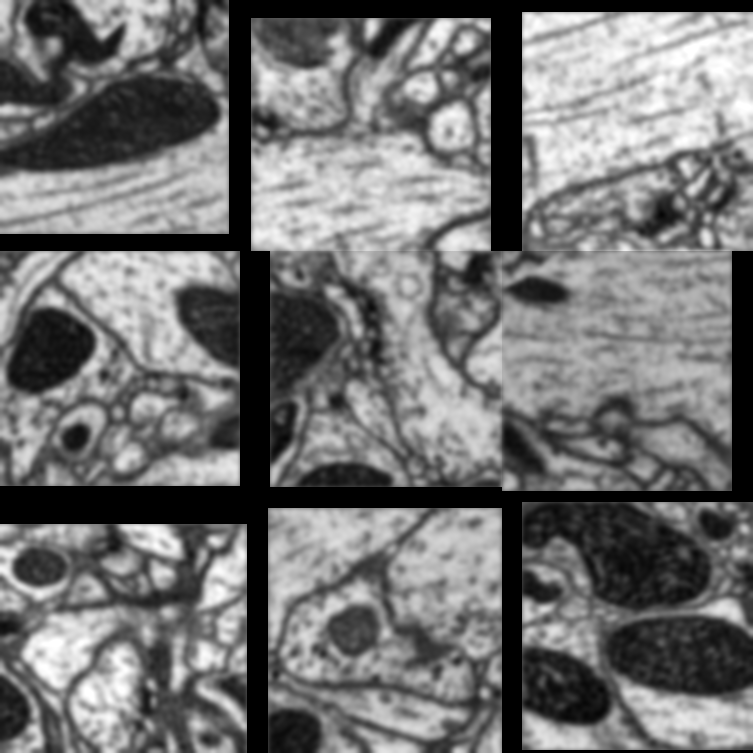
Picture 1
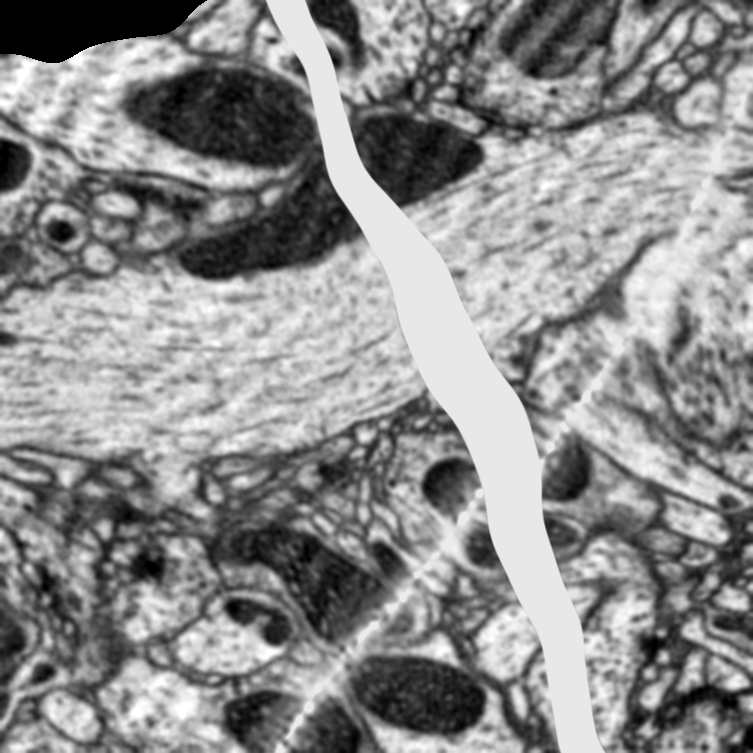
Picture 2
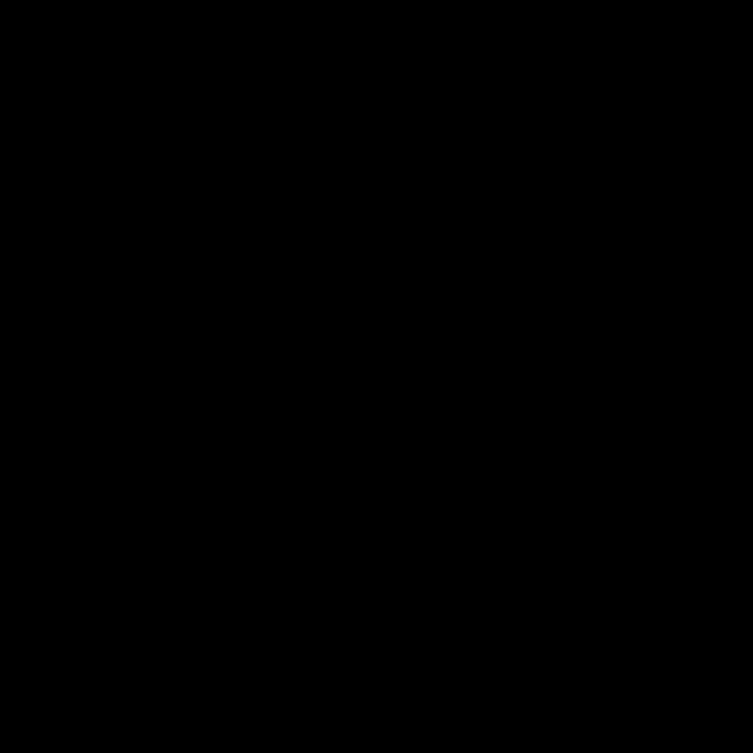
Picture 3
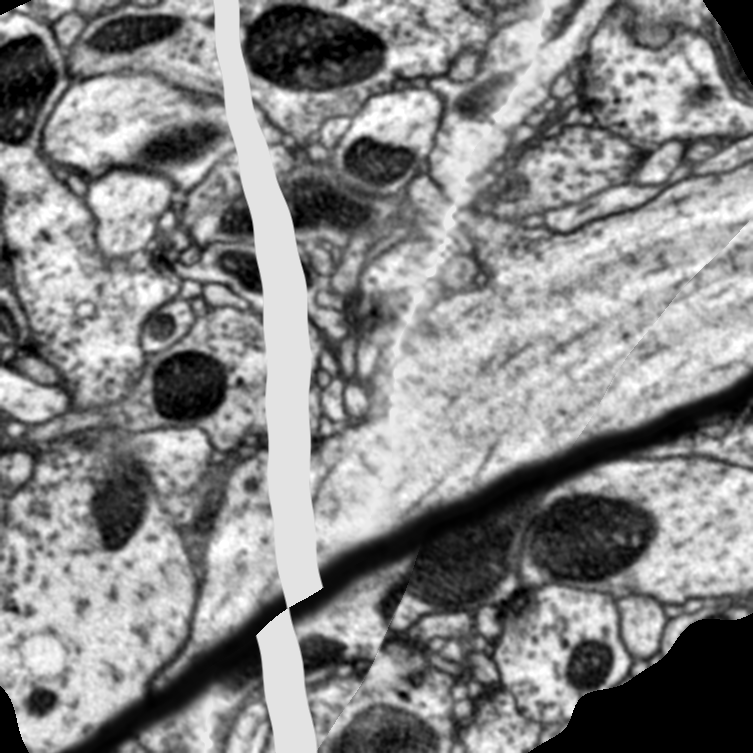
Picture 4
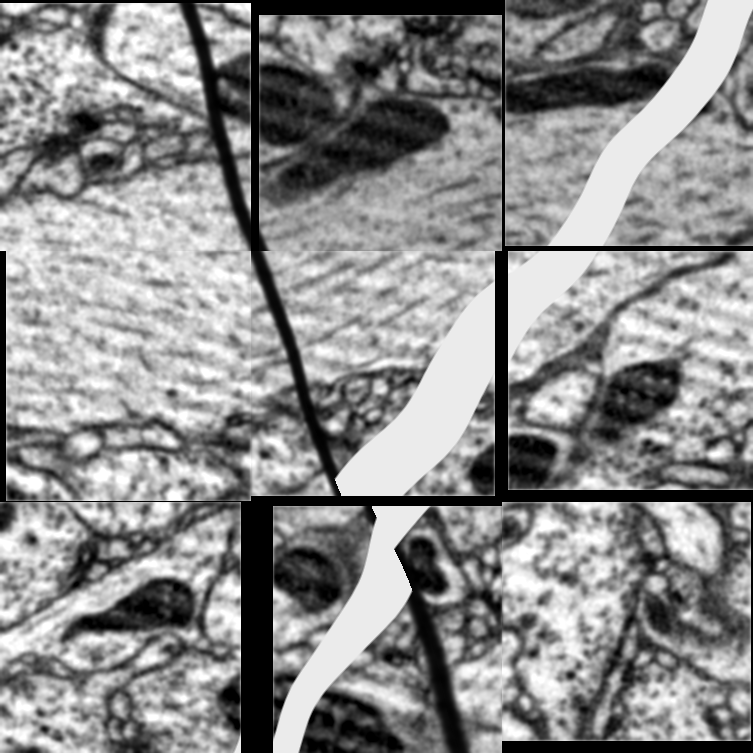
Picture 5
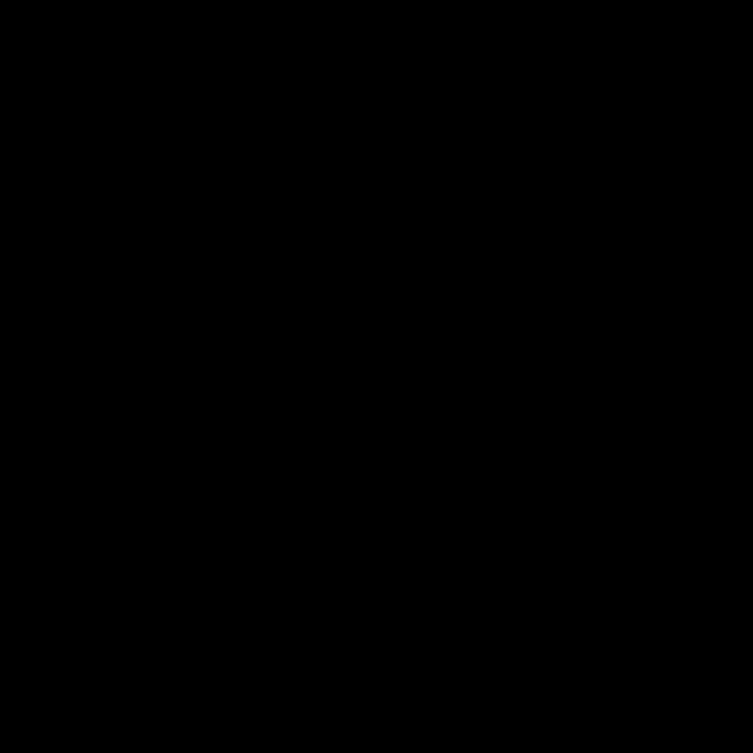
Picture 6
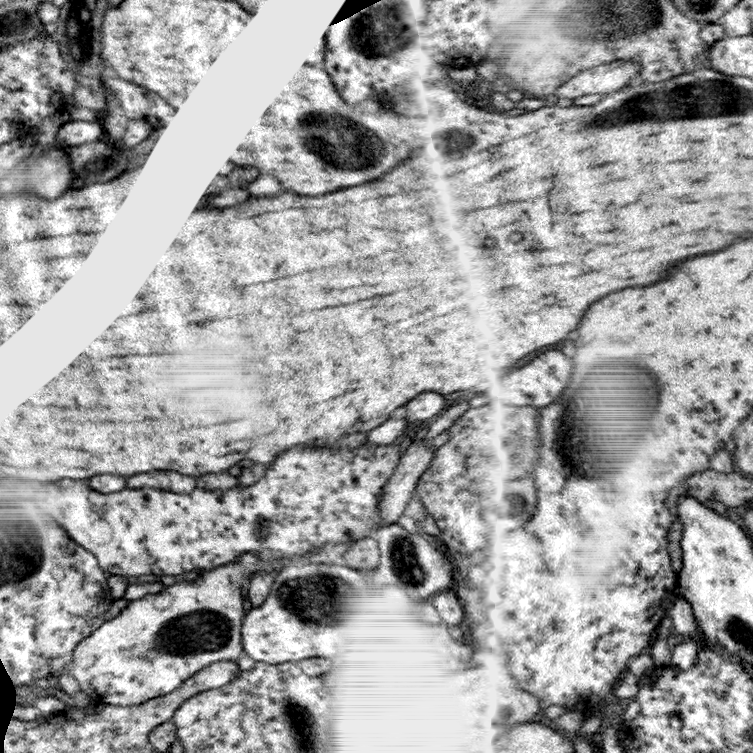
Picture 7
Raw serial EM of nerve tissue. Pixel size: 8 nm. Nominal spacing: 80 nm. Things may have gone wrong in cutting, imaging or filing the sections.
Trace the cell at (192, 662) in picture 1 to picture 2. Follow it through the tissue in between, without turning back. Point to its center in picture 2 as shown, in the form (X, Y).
(732, 599)

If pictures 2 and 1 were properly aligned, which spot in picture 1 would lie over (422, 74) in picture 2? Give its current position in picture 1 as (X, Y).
(170, 30)

